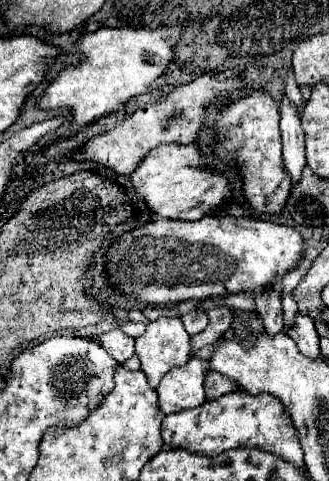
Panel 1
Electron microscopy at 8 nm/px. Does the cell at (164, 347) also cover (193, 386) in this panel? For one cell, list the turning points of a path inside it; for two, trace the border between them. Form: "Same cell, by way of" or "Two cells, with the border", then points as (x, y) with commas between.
Two cells, with the border (156, 389), (157, 386), (159, 386), (159, 384), (161, 383), (163, 376), (165, 376), (167, 372), (170, 372), (173, 368), (184, 366), (192, 358)

